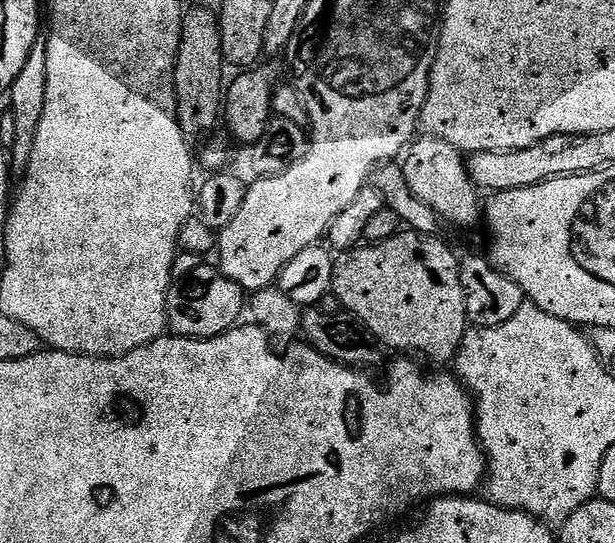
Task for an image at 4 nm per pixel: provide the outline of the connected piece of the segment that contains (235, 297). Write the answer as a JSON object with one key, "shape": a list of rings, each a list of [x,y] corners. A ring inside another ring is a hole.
{"shape":[[[203,265],[188,273],[188,277],[171,282],[166,295],[166,325],[183,339],[211,339],[235,326],[241,315],[243,318],[247,303],[247,292],[239,283],[223,275],[217,266]]]}

